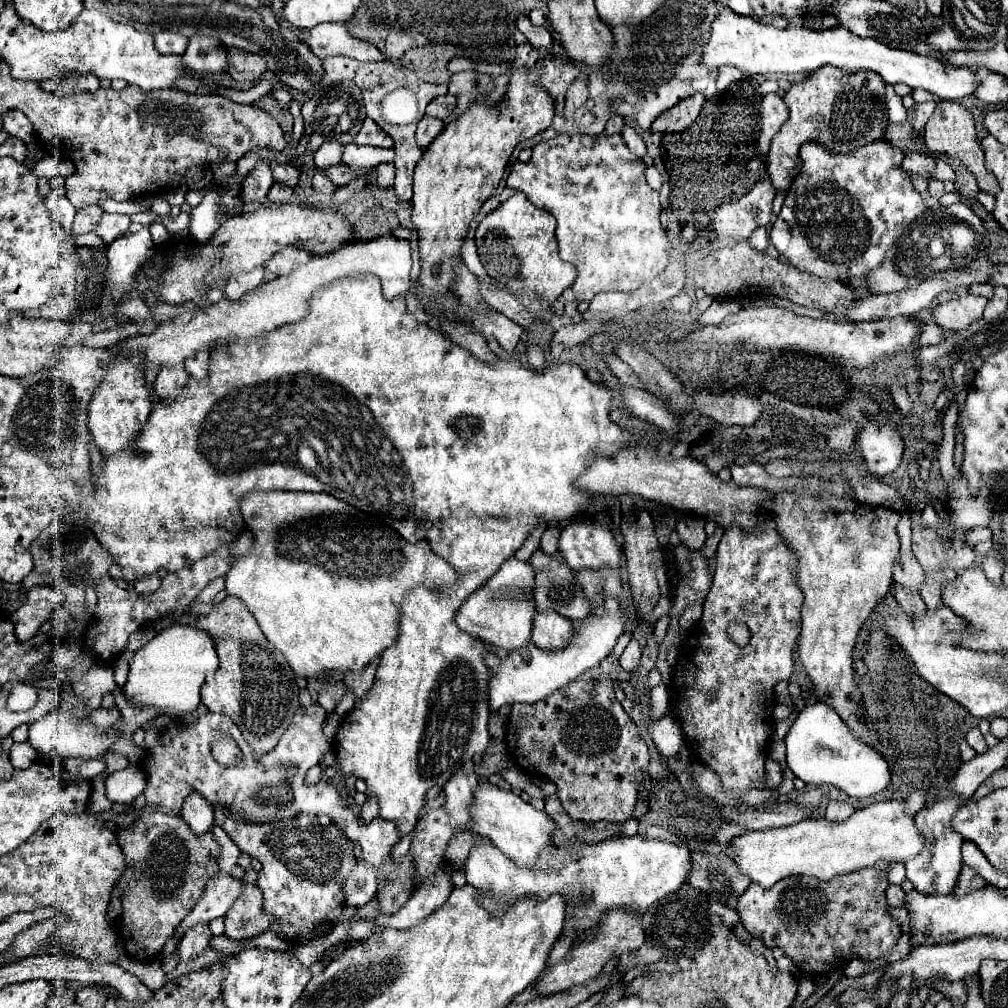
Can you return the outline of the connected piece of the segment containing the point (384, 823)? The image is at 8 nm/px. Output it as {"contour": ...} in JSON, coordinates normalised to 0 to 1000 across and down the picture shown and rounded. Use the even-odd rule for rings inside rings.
{"contour":[[[309,698],[307,702],[297,702],[291,710],[287,722],[281,726],[275,740],[261,748],[257,754],[251,750],[249,740],[241,734],[235,720],[229,716],[223,708],[205,706],[191,714],[188,720],[184,718],[168,718],[160,730],[158,738],[150,744],[150,750],[144,760],[146,768],[146,780],[144,780],[144,792],[146,798],[160,800],[160,806],[174,808],[180,804],[182,794],[189,784],[195,784],[201,792],[207,794],[209,800],[219,798],[237,813],[243,815],[271,815],[279,812],[293,812],[299,806],[307,806],[313,810],[326,810],[332,819],[338,821],[338,825],[352,837],[358,839],[358,855],[354,855],[354,861],[350,863],[348,871],[344,871],[340,885],[344,899],[360,899],[364,897],[372,885],[376,875],[376,859],[386,849],[390,837],[396,833],[396,819],[390,813],[370,812],[368,815],[360,815],[356,810],[350,808],[346,798],[338,792],[336,784],[324,776],[318,774],[313,780],[303,778],[303,768],[311,758],[318,756],[318,750],[328,742],[328,734],[320,728],[320,716],[324,706],[316,698]],[[313,708],[313,716],[307,712]],[[227,730],[235,736],[240,750],[235,759],[219,760],[209,750],[209,738],[213,732]],[[293,758],[295,766],[291,770],[285,770],[281,760]]]}

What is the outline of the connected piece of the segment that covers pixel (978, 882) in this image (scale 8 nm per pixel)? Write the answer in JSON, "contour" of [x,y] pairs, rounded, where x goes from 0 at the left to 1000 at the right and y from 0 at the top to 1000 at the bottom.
{"contour":[[[955,859],[951,865],[951,873],[945,881],[945,887],[961,887],[975,879],[977,879],[977,873],[971,867],[967,867],[965,863],[961,863],[961,859]]]}

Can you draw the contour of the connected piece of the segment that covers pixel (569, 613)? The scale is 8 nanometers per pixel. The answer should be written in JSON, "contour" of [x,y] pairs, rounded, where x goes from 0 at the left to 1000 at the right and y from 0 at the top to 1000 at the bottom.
{"contour":[[[533,546],[525,560],[531,565],[531,581],[529,581],[529,591],[531,591],[531,599],[533,605],[543,605],[549,603],[553,609],[564,613],[564,615],[576,615],[586,607],[584,597],[580,597],[580,589],[576,589],[576,585],[572,585],[572,577],[568,577],[568,567],[563,562],[561,554],[553,548],[553,550],[541,550],[537,546]]]}

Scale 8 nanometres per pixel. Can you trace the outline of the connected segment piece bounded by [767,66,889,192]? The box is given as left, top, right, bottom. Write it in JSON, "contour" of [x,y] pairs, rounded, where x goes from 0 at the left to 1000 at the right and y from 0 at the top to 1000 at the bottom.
{"contour":[[[816,65],[801,79],[787,83],[779,93],[783,105],[783,119],[769,133],[761,153],[761,175],[769,190],[781,190],[787,177],[795,169],[793,147],[799,141],[814,141],[820,149],[840,153],[868,139],[878,137],[882,117],[878,115],[878,81],[864,69],[852,69],[842,73],[834,67]]]}

